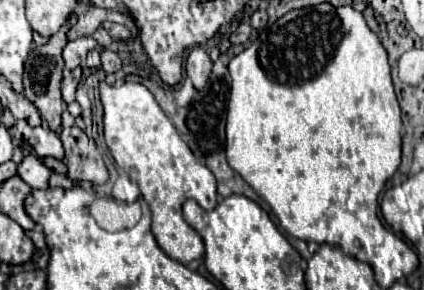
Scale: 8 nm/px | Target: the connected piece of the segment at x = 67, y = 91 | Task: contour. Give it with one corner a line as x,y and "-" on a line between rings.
77,67
73,71
66,71
61,82
61,93
64,101
69,104
75,101
76,89
82,78
82,68

